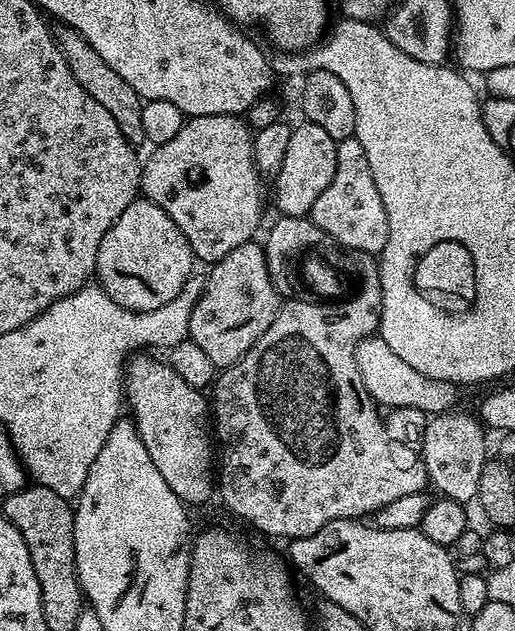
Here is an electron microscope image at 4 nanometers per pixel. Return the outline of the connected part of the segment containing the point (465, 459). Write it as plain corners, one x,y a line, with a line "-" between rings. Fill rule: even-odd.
461,410
442,412
433,415
425,423
424,437
420,443
420,457
424,460
428,484
436,487
441,497
456,500
467,505
476,500
478,478
482,475
482,466
490,459
488,440
484,437
486,428
475,415
467,416

